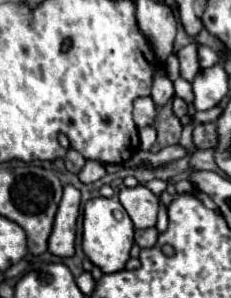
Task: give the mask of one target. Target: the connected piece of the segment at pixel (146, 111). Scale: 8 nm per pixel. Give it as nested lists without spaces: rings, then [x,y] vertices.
[[[139,97],[135,99],[133,103],[133,119],[135,119],[135,125],[141,129],[145,125],[151,125],[155,121],[155,115],[157,115],[157,109],[155,109],[155,103],[151,97]]]

